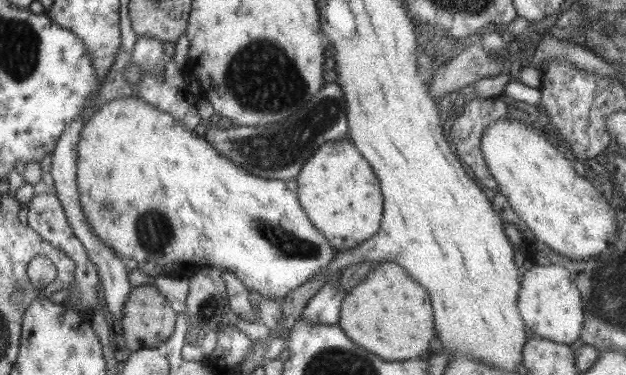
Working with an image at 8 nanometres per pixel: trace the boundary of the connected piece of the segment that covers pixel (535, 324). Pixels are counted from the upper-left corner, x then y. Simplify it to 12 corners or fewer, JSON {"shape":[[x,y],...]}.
{"shape":[[562,266],[520,278],[529,334],[562,345],[584,325],[580,292]]}

